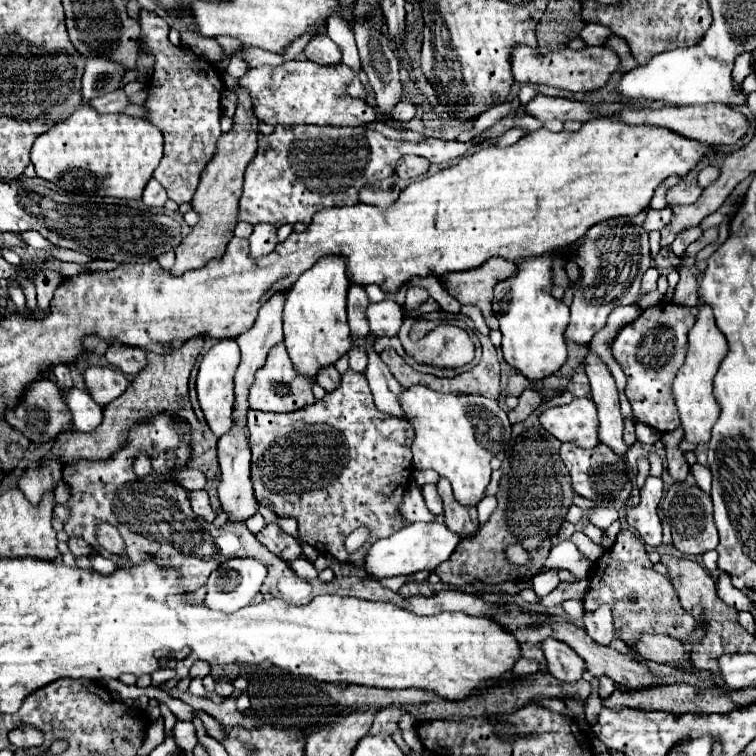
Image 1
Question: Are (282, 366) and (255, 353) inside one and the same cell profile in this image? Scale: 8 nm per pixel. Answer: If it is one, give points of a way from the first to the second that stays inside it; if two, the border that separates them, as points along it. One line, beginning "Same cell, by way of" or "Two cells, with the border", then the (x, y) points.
Two cells, with the border (251, 410), (249, 392), (255, 383), (256, 373), (264, 368), (273, 347), (283, 342)

